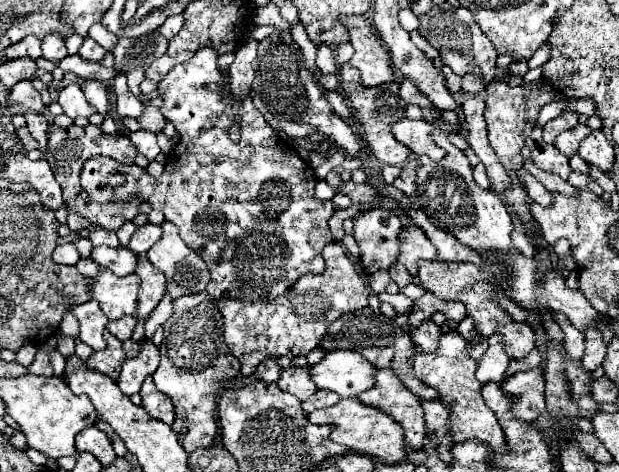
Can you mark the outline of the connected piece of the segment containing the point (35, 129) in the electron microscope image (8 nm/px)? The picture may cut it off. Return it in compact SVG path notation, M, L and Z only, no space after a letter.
M34 111L26 113L24 119L26 119L26 127L28 127L30 135L32 135L32 137L38 141L38 145L40 145L38 149L40 149L42 153L46 153L46 143L48 143L48 137L46 137L48 123L46 123L46 119L42 119L42 115L40 115L40 113L34 113Z

